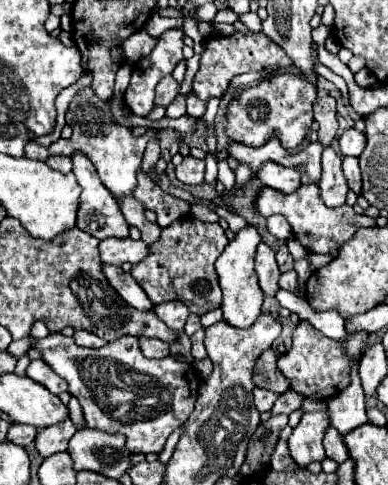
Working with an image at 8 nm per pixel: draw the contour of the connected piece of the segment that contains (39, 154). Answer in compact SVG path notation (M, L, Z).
M29 140L27 148L25 148L25 156L27 156L27 158L31 158L31 160L47 162L47 158L49 158L49 152L47 152L47 148L43 148L43 146L37 146L33 140Z

